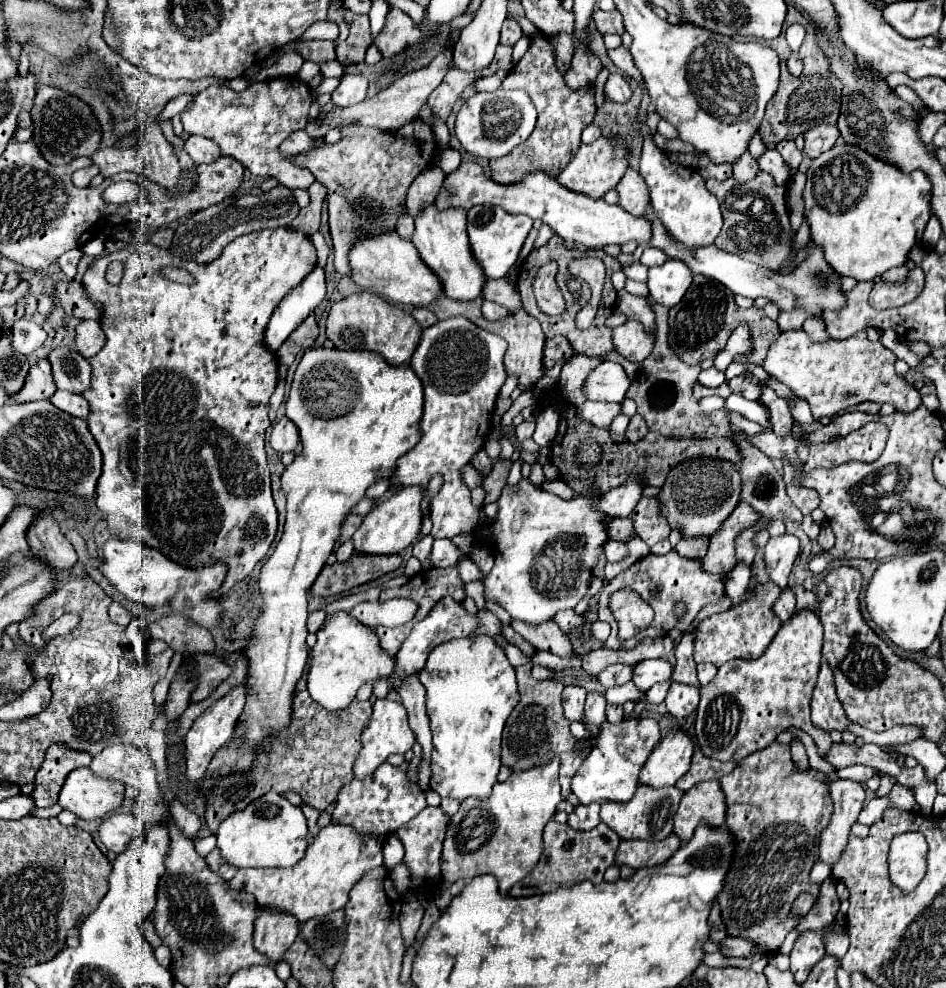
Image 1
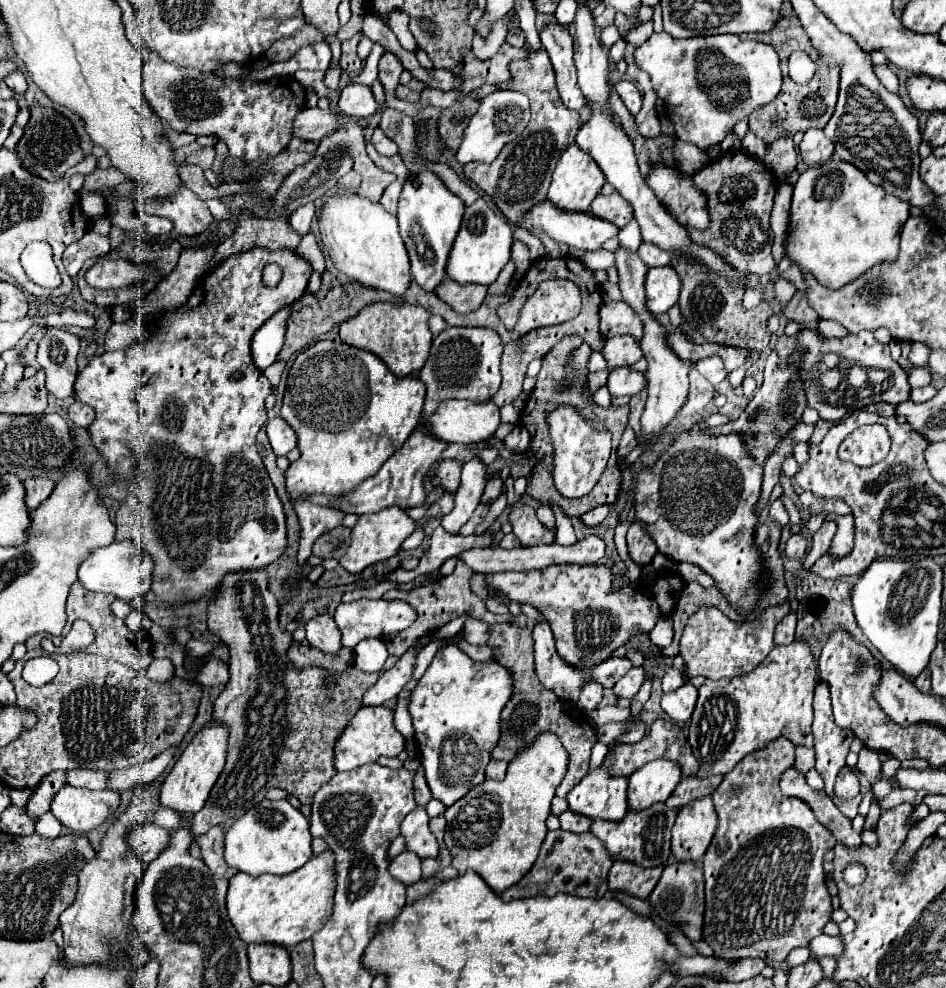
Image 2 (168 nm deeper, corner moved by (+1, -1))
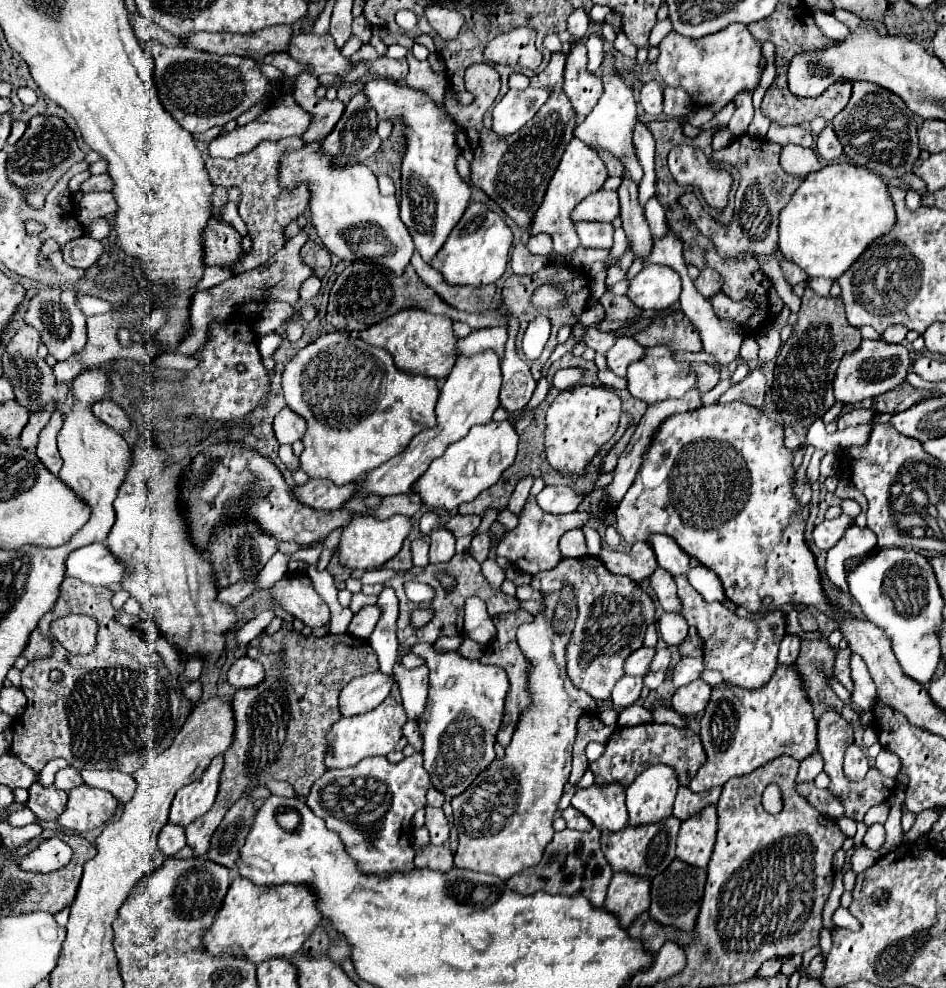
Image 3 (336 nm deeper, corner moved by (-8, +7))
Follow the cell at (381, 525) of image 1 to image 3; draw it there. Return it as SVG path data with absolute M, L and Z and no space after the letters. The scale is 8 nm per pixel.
M357 515L341 533L339 539L339 561L341 565L349 569L379 569L383 563L387 563L391 557L395 557L403 545L403 539L411 531L411 519L405 515L393 515L389 519L375 519L375 517L363 517Z

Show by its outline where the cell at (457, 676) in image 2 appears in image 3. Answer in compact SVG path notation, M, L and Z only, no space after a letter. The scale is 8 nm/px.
M417 643L413 653L421 655L429 665L429 697L419 717L425 771L437 791L455 797L495 759L493 743L503 717L509 681L501 667L469 661L455 651L437 653L429 643Z

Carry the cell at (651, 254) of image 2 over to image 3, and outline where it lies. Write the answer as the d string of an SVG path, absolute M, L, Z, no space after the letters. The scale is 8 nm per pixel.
M651 197L647 203L645 203L645 217L649 221L649 227L651 227L651 233L657 235L657 237L663 237L667 233L667 223L665 223L665 211L661 207L661 203Z

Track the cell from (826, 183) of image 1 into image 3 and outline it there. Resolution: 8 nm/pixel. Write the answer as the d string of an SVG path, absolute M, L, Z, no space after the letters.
M833 163L817 173L807 175L805 183L793 193L789 205L779 215L779 251L783 257L799 265L809 277L837 279L851 263L883 233L887 233L895 223L895 207L889 197L887 185L865 167L851 163Z

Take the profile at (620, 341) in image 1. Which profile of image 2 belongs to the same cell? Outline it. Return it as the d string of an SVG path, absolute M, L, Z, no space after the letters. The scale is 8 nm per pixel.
M618 335L606 339L602 355L610 363L610 369L614 369L624 365L634 365L636 361L642 359L644 353L640 349L640 343L632 335Z

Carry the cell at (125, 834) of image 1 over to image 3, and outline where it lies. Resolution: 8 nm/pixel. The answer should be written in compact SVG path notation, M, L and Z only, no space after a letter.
M165 825L159 833L159 849L165 853L165 857L175 855L185 847L185 829L179 825Z

